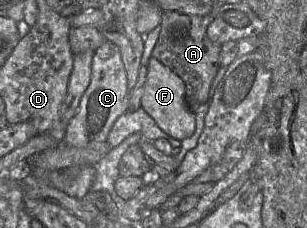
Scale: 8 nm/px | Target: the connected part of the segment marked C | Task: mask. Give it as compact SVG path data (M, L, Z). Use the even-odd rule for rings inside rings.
M106 40L95 51L90 84L81 98L76 115L68 125L63 143L86 148L107 142L114 123L129 110L129 99L130 90L120 49Z

